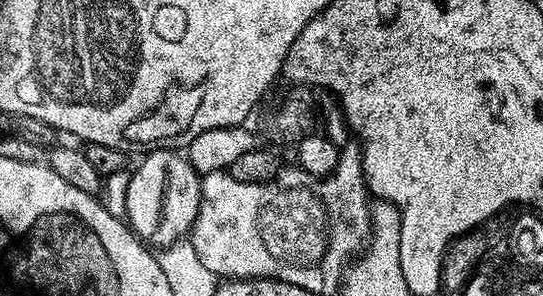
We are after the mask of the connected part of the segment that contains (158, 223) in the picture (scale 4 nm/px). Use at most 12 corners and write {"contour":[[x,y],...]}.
{"contour":[[155,149],[130,172],[126,220],[162,249],[195,224],[201,176]]}

